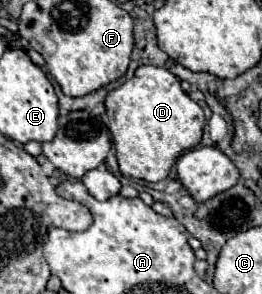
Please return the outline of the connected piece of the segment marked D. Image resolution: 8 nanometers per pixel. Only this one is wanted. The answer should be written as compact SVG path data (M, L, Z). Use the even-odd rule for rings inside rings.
M139 66L133 78L107 94L105 108L119 170L127 178L147 182L163 180L177 158L185 150L195 148L203 136L205 114L201 106L183 92L179 78L161 66Z

